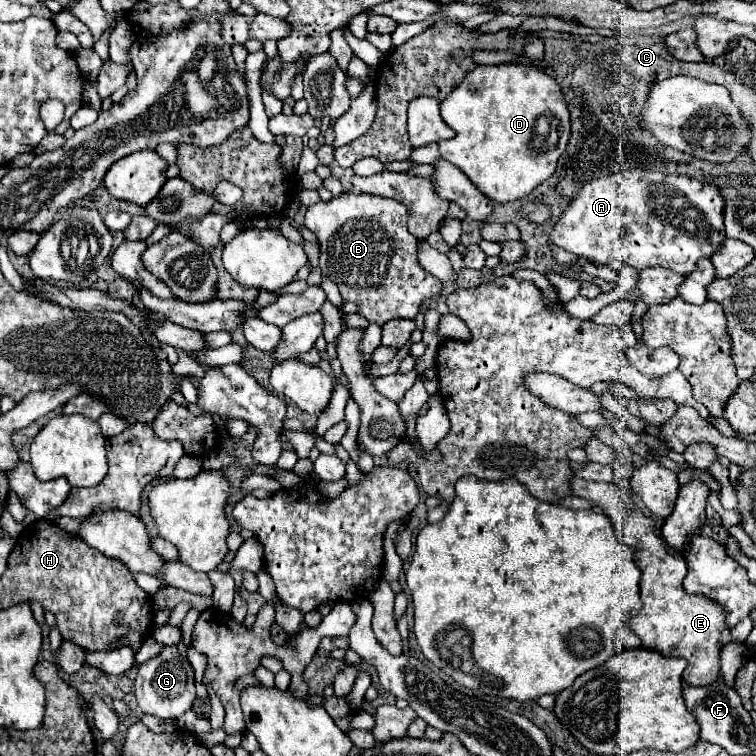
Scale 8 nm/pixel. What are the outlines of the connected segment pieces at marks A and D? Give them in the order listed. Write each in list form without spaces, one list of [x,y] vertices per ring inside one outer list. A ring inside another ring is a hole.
[[[630,169],[624,173],[608,175],[606,179],[594,179],[594,183],[584,185],[564,211],[550,239],[560,249],[570,251],[578,257],[586,257],[600,265],[610,265],[614,271],[618,271],[626,263],[636,269],[666,267],[678,275],[688,275],[694,271],[700,259],[712,257],[722,247],[726,239],[724,207],[726,203],[718,187],[714,185],[704,185],[690,177]]]
[[[522,63],[474,67],[448,99],[440,103],[440,111],[446,125],[456,131],[454,139],[438,143],[442,159],[462,169],[468,179],[496,203],[522,199],[548,179],[570,139],[570,109],[560,85],[546,71]]]

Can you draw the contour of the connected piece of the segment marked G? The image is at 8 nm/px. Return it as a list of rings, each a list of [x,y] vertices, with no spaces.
[[[164,645],[164,649],[156,657],[138,665],[134,695],[138,699],[138,707],[148,715],[160,719],[182,717],[186,711],[192,709],[192,701],[196,697],[196,681],[194,681],[194,669],[190,661],[182,657],[176,645]]]

